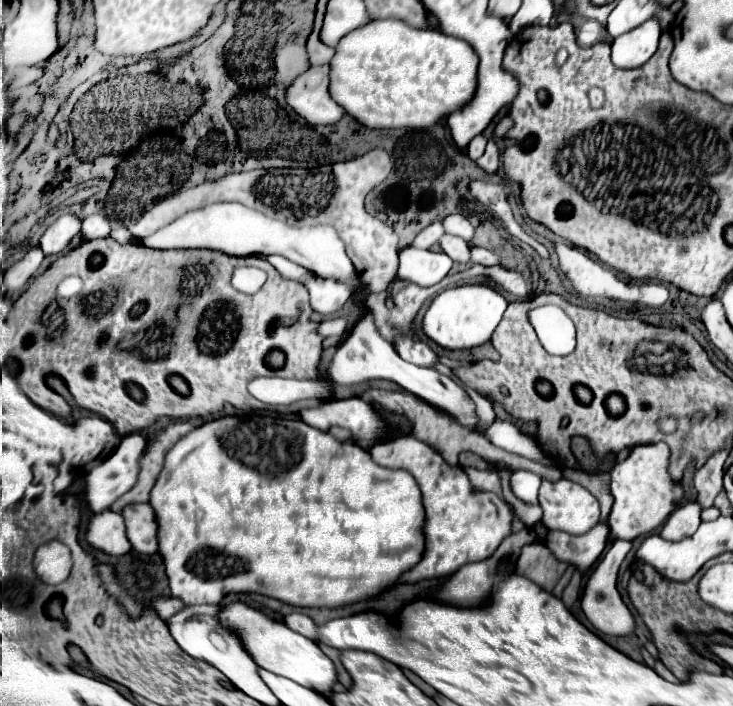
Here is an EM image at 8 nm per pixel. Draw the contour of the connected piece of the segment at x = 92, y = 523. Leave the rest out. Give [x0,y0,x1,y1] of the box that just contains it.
[84,511,130,555]

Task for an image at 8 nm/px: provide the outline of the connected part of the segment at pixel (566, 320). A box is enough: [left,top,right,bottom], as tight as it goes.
[530,305,576,355]

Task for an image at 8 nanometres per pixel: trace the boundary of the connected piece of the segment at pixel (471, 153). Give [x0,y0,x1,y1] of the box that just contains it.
[466,135,486,161]

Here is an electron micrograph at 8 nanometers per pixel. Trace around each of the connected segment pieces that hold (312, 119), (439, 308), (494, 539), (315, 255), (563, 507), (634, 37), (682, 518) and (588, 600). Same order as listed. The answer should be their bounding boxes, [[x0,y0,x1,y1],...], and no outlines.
[[286,65,344,125],[424,285,508,349],[370,435,512,585],[142,203,364,293],[538,479,600,535],[612,19,661,69],[662,501,702,541],[582,539,634,635]]

